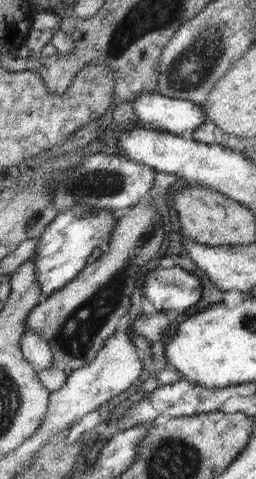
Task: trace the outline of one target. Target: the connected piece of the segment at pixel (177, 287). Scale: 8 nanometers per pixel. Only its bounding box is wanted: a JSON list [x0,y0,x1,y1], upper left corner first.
[144,268,202,312]

